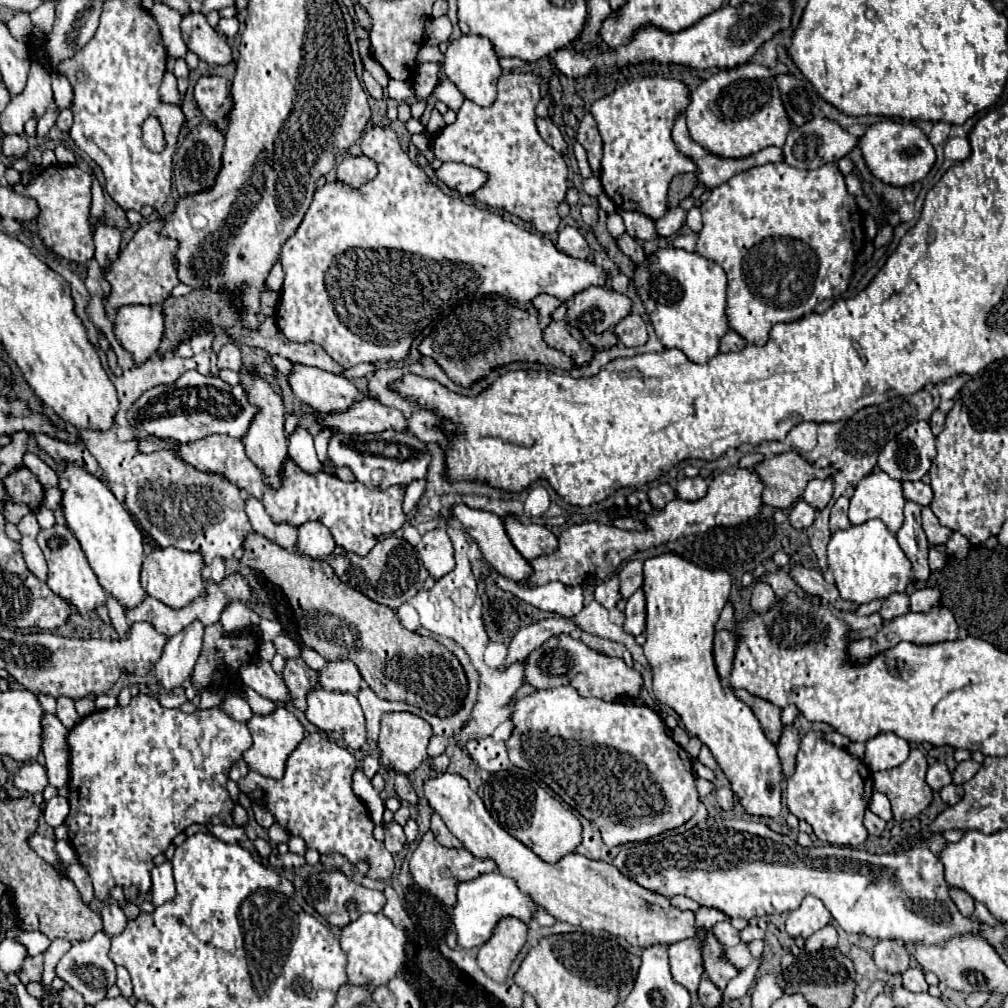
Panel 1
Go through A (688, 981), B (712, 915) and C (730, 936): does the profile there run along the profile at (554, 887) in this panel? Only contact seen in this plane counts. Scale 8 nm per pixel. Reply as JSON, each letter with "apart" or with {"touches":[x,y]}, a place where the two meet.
{"A":{"touches":[699,946]},"B":{"touches":[698,924]},"C":{"touches":[716,936]}}

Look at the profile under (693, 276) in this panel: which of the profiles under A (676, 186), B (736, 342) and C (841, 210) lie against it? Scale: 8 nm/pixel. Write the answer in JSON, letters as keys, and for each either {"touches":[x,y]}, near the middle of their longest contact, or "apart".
{"A":"apart","B":{"touches":[720,340]},"C":{"touches":[726,282]}}

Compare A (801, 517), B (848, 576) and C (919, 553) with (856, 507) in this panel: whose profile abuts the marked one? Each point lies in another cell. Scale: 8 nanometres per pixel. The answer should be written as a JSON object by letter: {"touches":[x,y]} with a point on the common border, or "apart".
{"A":"apart","B":{"touches":[873,519]},"C":{"touches":[903,517]}}

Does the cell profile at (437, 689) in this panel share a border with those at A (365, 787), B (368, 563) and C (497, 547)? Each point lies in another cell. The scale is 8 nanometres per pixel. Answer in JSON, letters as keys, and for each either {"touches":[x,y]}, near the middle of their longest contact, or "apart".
{"A":"apart","B":{"touches":[356,589]},"C":"apart"}

